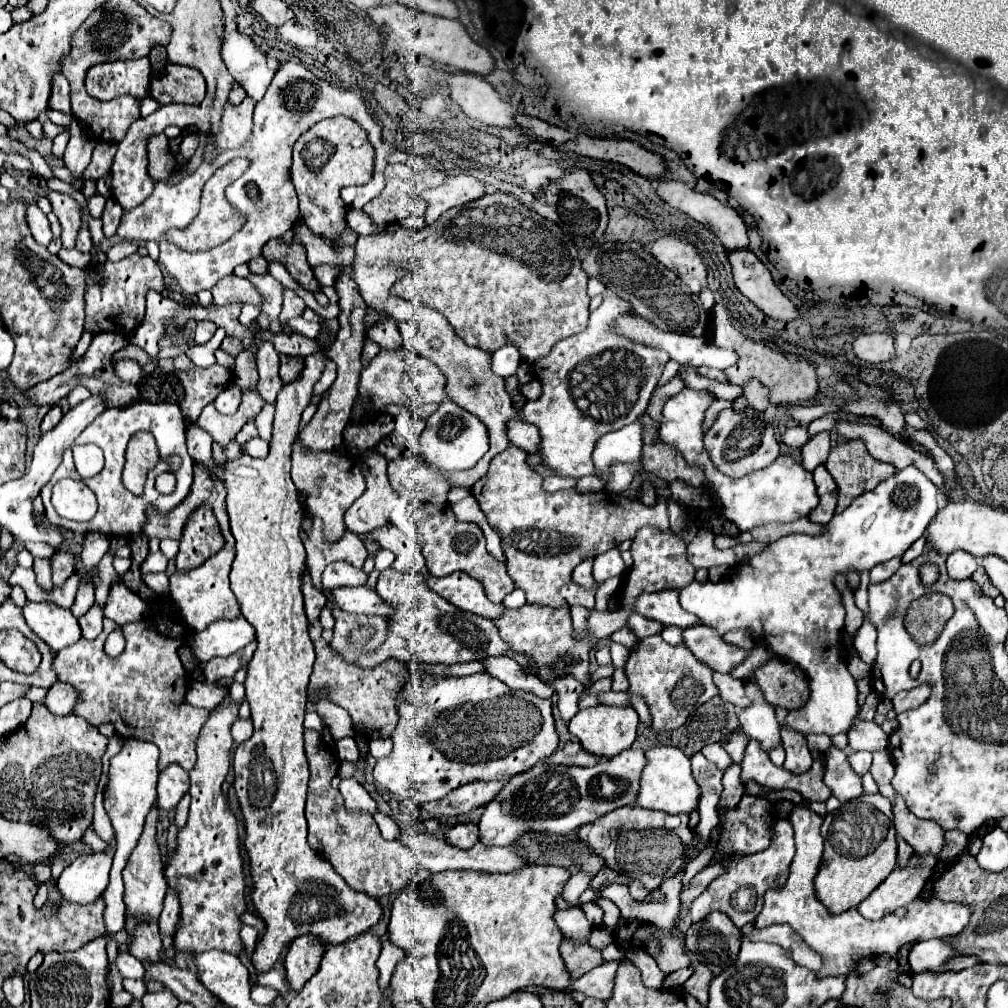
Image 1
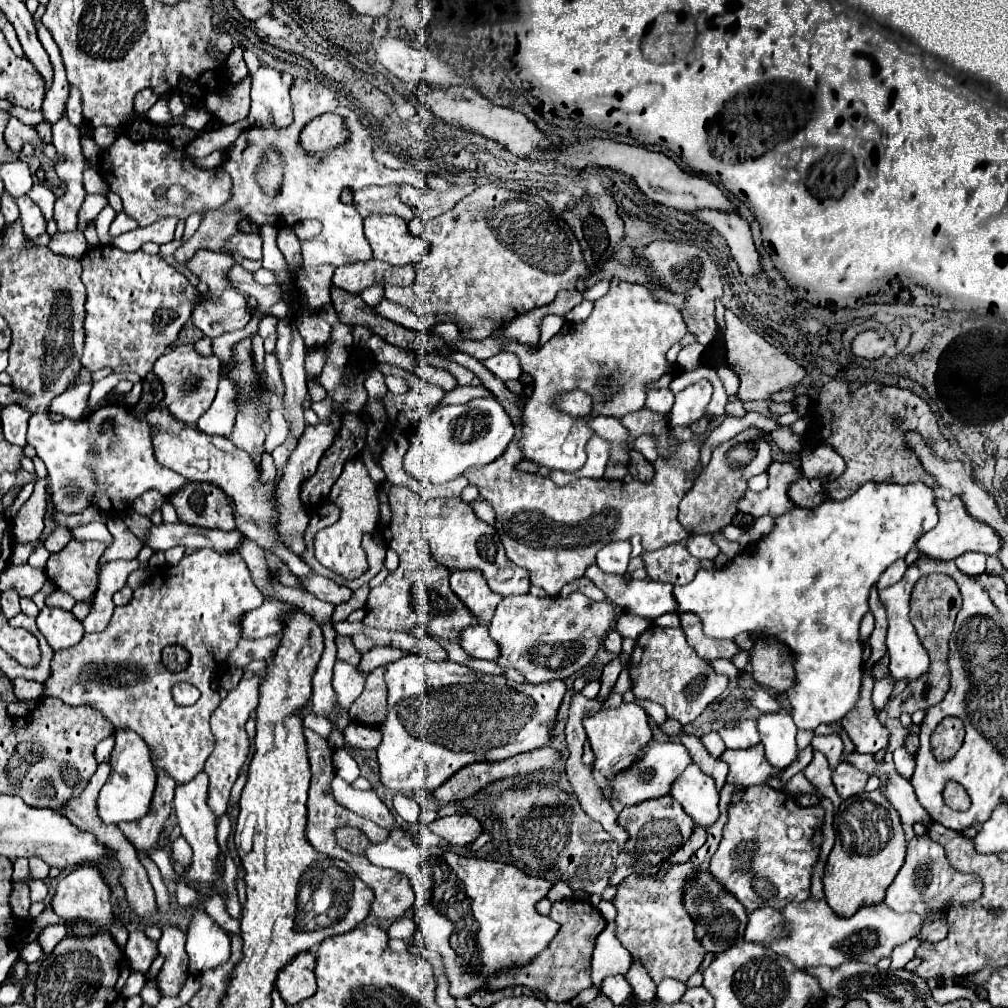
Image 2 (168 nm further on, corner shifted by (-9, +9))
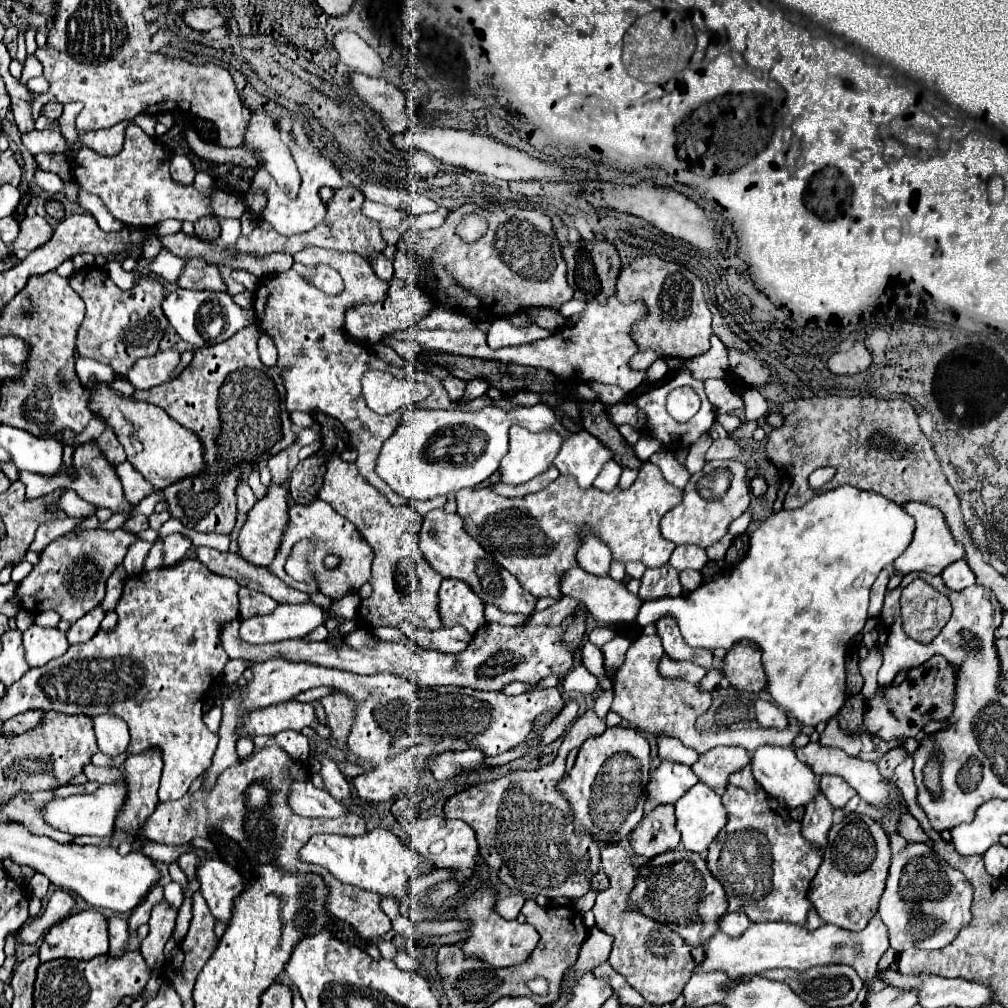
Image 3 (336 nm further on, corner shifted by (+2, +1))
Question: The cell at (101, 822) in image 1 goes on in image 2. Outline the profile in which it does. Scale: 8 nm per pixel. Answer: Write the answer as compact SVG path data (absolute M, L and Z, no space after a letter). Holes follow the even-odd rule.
M159 771L157 787L155 787L151 809L149 809L147 817L143 817L139 821L133 821L133 823L119 823L117 825L121 829L121 833L129 839L129 843L135 849L139 849L139 853L143 857L149 857L147 849L157 849L163 825L165 825L165 821L171 813L175 787L177 787L175 779L171 779L169 775Z

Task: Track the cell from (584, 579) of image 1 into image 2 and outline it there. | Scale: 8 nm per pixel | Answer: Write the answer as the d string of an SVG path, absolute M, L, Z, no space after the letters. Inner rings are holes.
M591 565L585 571L585 577L589 577L617 607L629 609L647 619L657 619L665 613L679 613L673 597L673 585L669 583L659 583L653 579L627 581L623 575L603 573L597 565Z

